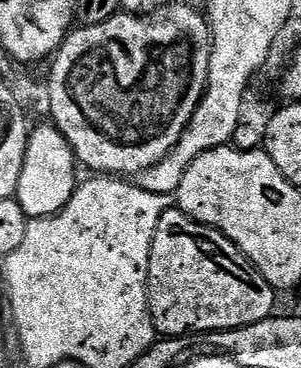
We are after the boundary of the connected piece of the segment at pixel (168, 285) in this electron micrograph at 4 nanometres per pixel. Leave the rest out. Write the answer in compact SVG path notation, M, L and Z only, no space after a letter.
M176 206L170 207L163 218L159 218L149 259L149 313L153 327L162 337L176 338L251 326L251 322L259 322L274 315L277 296L278 289L269 285L267 278L259 274L253 263L237 249L235 242L227 239L218 228L195 222Z

